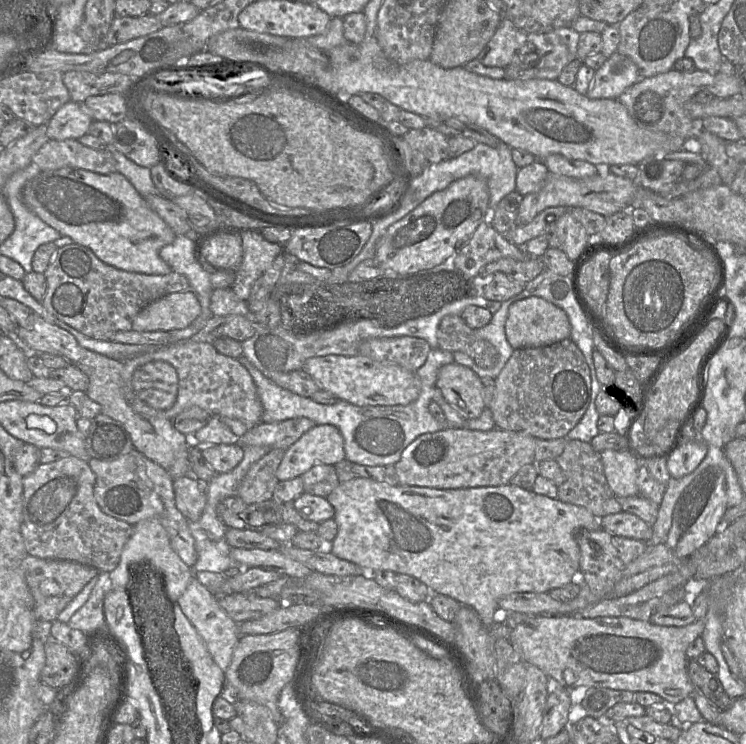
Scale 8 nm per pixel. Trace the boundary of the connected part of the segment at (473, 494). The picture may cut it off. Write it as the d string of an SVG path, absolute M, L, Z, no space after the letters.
M353 478L339 485L326 497L334 507L334 519L338 526L337 535L330 544L330 552L340 559L345 559L360 566L367 572L376 570L390 570L396 574L408 574L426 584L431 593L439 593L449 596L462 604L473 608L483 624L488 627L494 622L506 622L507 612L500 609L498 602L501 598L522 592L548 593L552 589L561 588L578 580L580 577L581 552L575 540L575 532L580 529L597 531L602 529L600 520L586 508L559 499L551 499L548 496L537 494L532 490L526 490L519 486L506 484L499 486L436 489L431 487L396 485L378 482L370 478Z

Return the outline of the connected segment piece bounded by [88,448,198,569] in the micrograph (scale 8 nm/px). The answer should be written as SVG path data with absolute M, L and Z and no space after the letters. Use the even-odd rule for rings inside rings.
M136 448L113 461L90 459L88 463L96 476L94 497L100 509L131 526L144 520L158 519L168 533L172 549L193 569L198 559L195 540L189 521L176 507L173 478L169 473Z

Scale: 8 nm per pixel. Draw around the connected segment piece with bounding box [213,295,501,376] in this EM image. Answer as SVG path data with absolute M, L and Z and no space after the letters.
M482 295L464 298L445 306L439 312L431 316L422 316L409 320L401 326L383 328L374 324L371 320L363 319L355 322L340 323L327 330L318 330L310 333L294 333L282 325L275 328L257 328L257 332L244 342L239 342L229 337L221 337L213 342L214 348L230 358L239 359L245 357L263 375L271 372L290 372L300 370L304 362L312 357L326 355L359 355L359 345L362 341L370 338L393 338L393 337L417 337L426 340L432 349L438 348L437 331L442 318L446 315L461 316L463 310L469 305L476 305L488 309L492 314L498 311L501 306L499 301L491 301Z

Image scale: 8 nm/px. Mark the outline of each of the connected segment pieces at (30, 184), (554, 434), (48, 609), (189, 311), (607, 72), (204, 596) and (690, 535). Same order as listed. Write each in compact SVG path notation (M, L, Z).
M78 168L42 170L26 183L22 198L27 208L63 236L89 248L101 261L117 269L146 275L167 275L172 268L160 257L160 250L171 244L176 234L152 210L126 177L118 172L98 174Z
M570 338L549 346L515 349L494 382L494 399L489 408L495 426L524 432L536 439L566 437L584 415L590 401L589 366Z
M27 555L21 567L34 598L34 615L39 622L53 622L76 595L100 573L90 565L73 561L47 560Z
M191 289L176 292L154 301L141 310L133 320L132 330L181 330L191 325L200 314L200 302Z
M618 51L606 59L597 70L586 94L591 99L618 99L640 79L636 64Z
M196 577L190 582L183 595L179 598L178 603L204 641L215 663L222 671L226 672L240 639L239 624L233 621L220 607L218 597L213 595Z
M710 466L700 473L678 498L665 544L674 550L679 558L688 558L718 533L727 509L725 473L717 466Z

